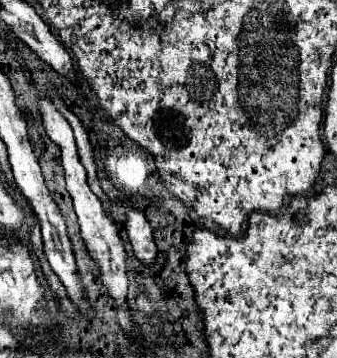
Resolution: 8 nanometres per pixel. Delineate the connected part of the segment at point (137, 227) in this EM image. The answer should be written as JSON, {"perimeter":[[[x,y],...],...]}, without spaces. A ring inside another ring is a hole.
{"perimeter":[[[128,207],[124,229],[128,233],[134,259],[144,265],[152,265],[156,259],[156,243],[152,239],[152,225],[148,223],[146,215],[136,207]]]}

